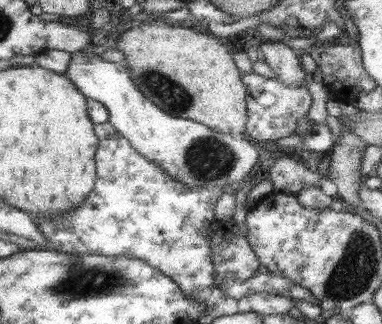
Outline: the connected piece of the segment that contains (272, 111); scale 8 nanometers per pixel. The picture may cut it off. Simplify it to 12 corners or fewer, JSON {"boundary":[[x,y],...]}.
{"boundary":[[243,73],[246,133],[266,144],[294,134],[312,105],[307,87]]}

